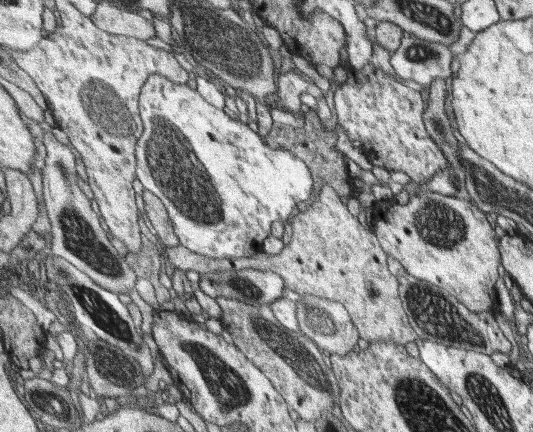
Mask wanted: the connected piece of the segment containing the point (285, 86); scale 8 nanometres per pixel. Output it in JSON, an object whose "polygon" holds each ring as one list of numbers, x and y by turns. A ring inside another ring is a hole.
{"polygon":[[287,67,278,79,278,93,275,98,268,102,278,105,279,108,289,109,291,113,302,110,303,100,301,94,309,90,309,79,301,72,291,67]]}

